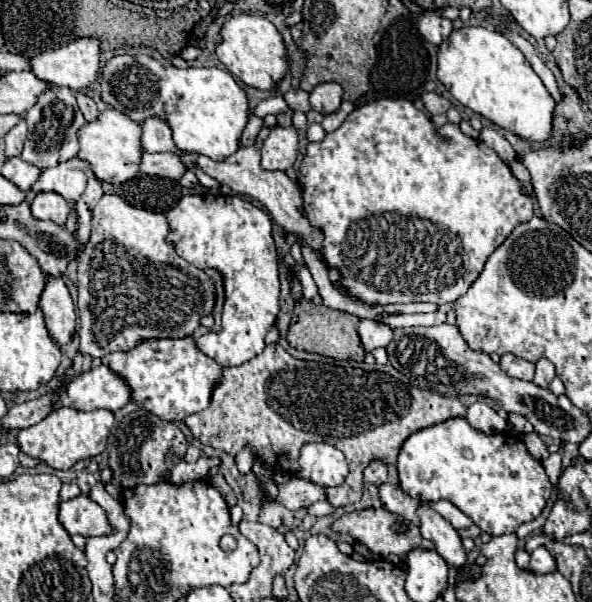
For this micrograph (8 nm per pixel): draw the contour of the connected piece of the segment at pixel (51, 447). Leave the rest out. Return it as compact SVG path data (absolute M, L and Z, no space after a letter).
M59 408L53 410L49 416L45 416L41 422L21 430L17 434L17 444L27 456L41 460L55 470L69 470L75 462L93 458L105 450L113 420L115 418L109 410L79 412L71 408Z

